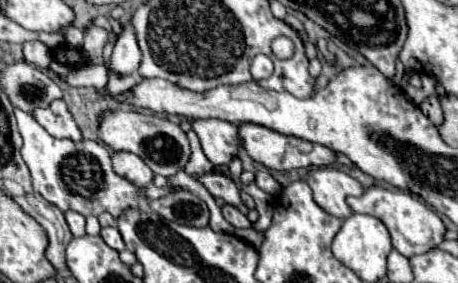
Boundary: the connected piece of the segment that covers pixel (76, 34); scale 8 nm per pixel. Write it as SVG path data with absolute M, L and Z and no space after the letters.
M74 25L64 27L64 37L66 37L64 43L70 45L70 47L80 47L84 43L84 31L78 29L78 27L74 27Z

